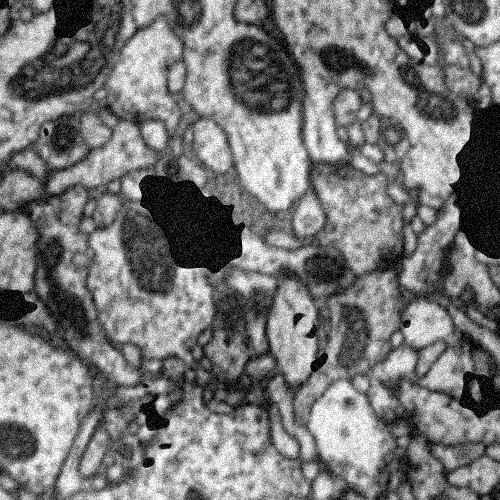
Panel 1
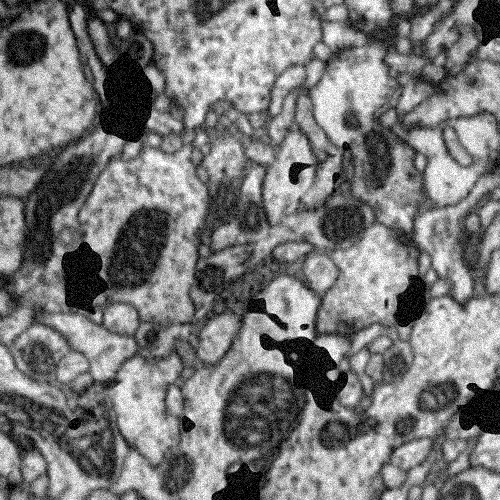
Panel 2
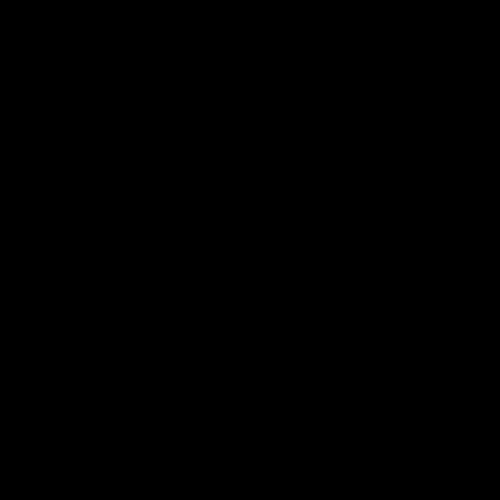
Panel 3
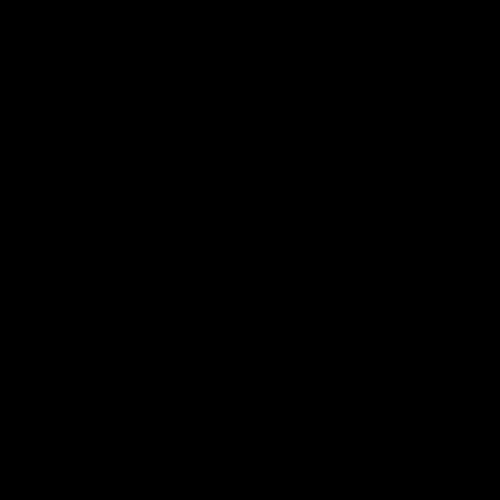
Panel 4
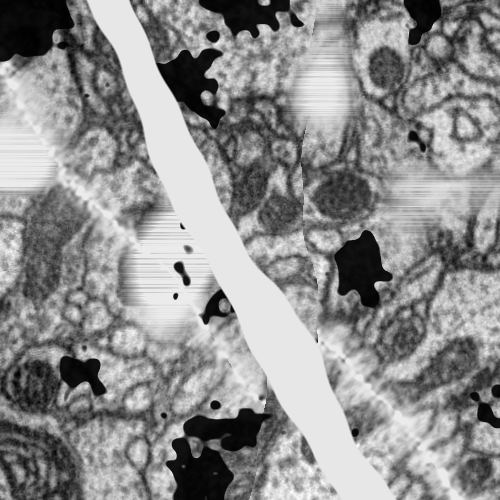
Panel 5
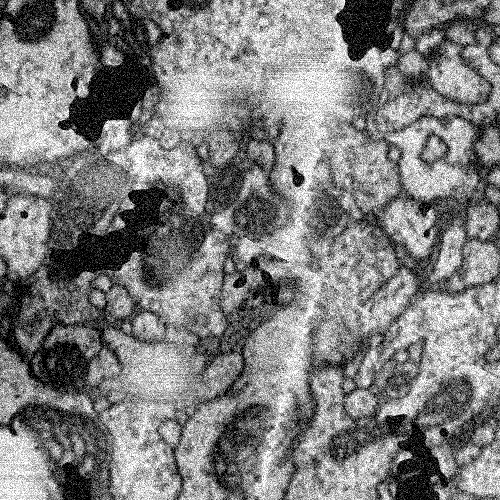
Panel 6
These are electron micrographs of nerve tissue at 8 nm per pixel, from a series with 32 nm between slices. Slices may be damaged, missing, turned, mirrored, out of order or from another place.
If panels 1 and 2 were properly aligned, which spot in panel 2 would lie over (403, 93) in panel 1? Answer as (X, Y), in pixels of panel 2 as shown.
(401, 408)

